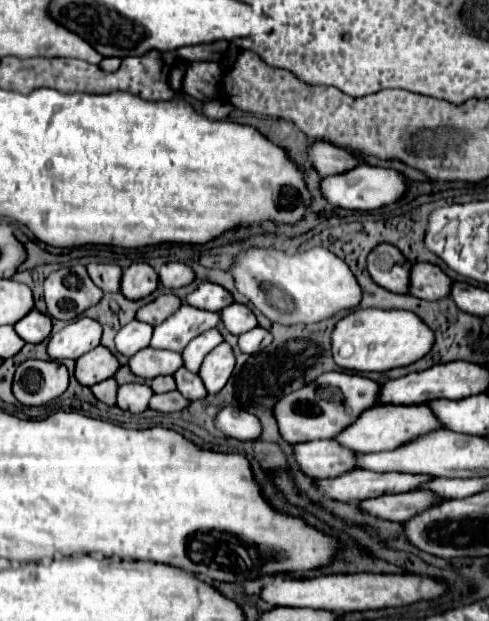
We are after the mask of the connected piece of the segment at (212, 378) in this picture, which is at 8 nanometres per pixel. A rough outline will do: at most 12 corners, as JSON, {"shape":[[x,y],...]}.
{"shape":[[222,342],[206,356],[200,378],[218,394],[234,370],[232,346]]}

